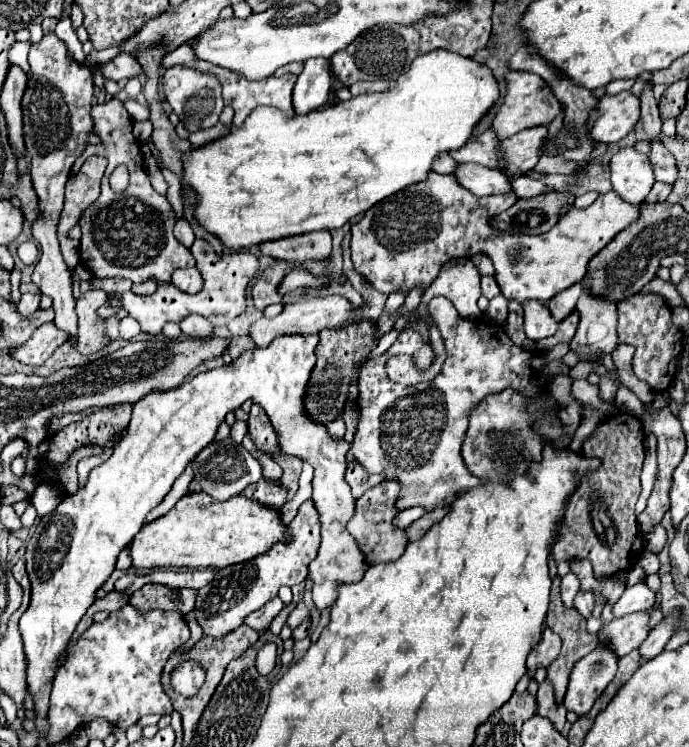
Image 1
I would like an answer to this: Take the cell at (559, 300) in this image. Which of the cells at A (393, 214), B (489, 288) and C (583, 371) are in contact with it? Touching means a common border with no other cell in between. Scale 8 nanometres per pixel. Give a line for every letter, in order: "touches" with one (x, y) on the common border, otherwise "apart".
A: touches (561, 290)
B: apart
C: apart

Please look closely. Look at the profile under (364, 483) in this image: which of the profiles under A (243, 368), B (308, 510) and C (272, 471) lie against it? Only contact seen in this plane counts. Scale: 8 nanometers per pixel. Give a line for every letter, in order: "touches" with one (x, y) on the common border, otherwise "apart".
A: touches (347, 483)
B: apart
C: apart

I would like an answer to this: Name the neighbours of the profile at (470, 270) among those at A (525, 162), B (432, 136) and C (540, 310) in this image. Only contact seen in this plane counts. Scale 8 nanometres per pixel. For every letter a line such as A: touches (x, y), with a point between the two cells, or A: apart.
A: apart
B: apart
C: apart

